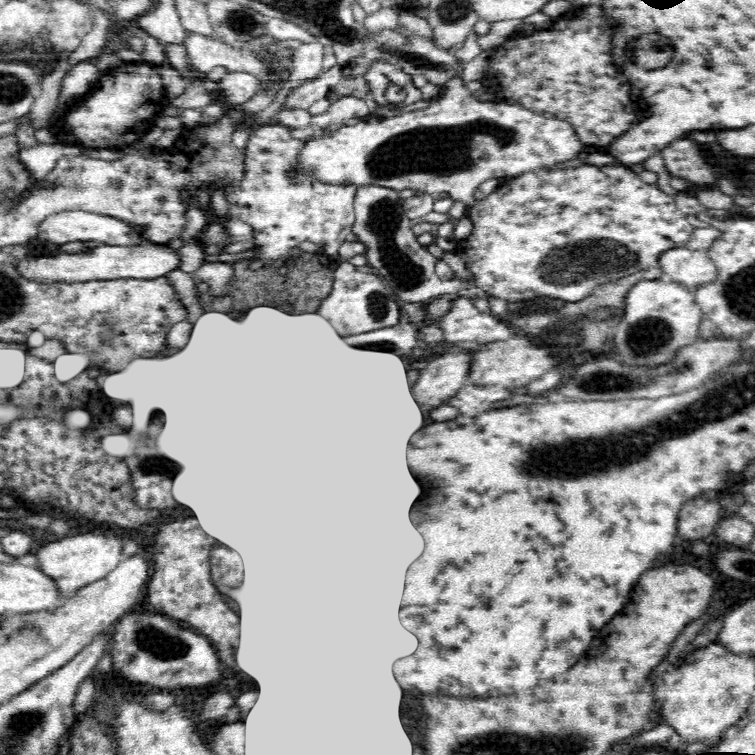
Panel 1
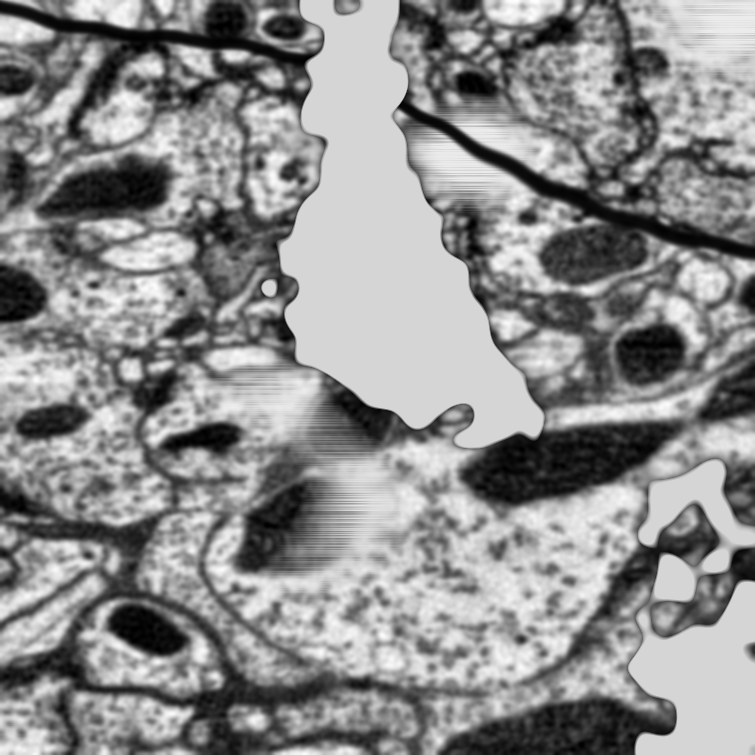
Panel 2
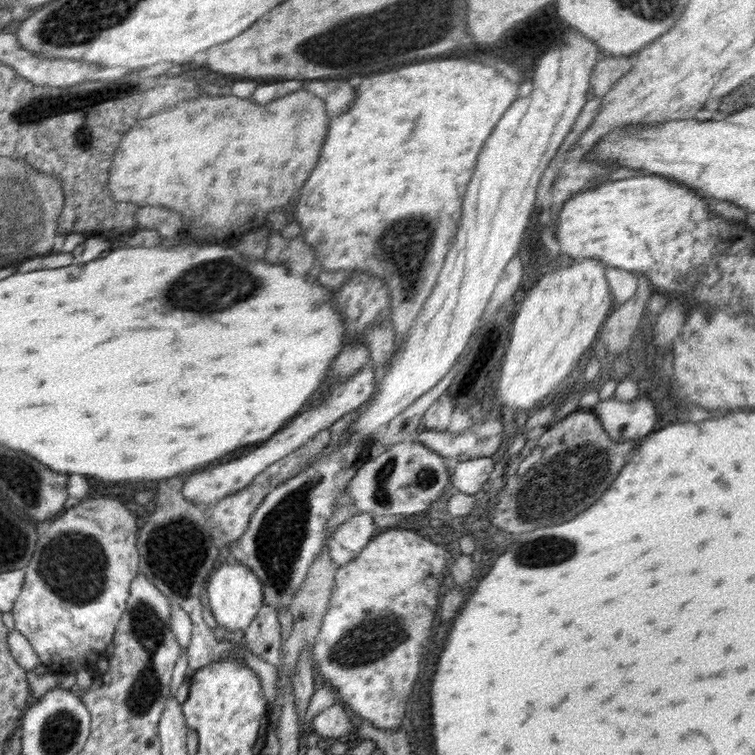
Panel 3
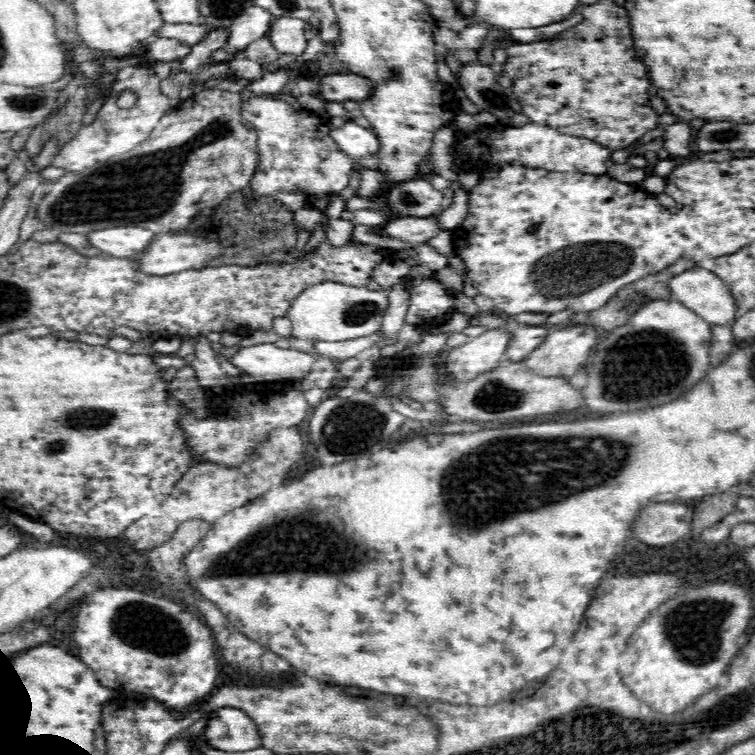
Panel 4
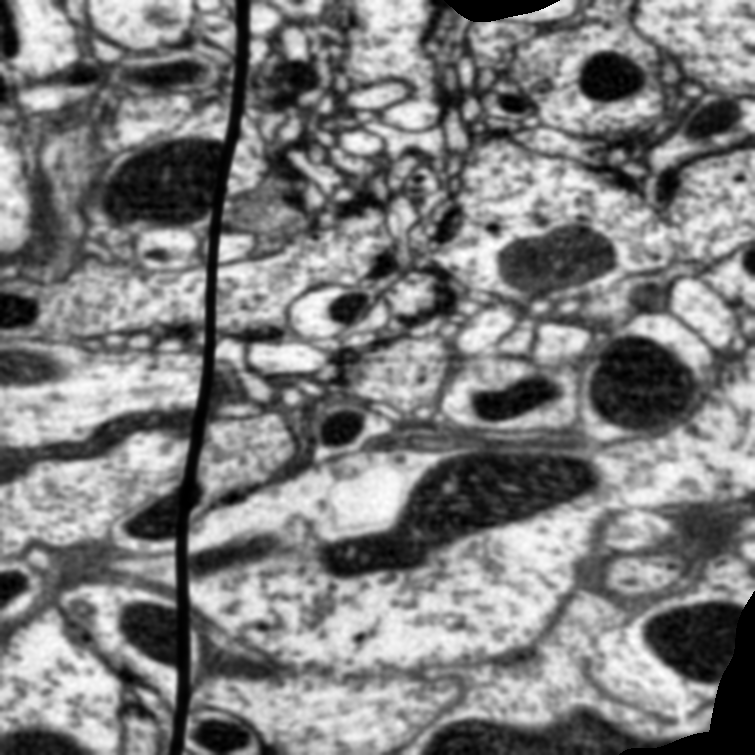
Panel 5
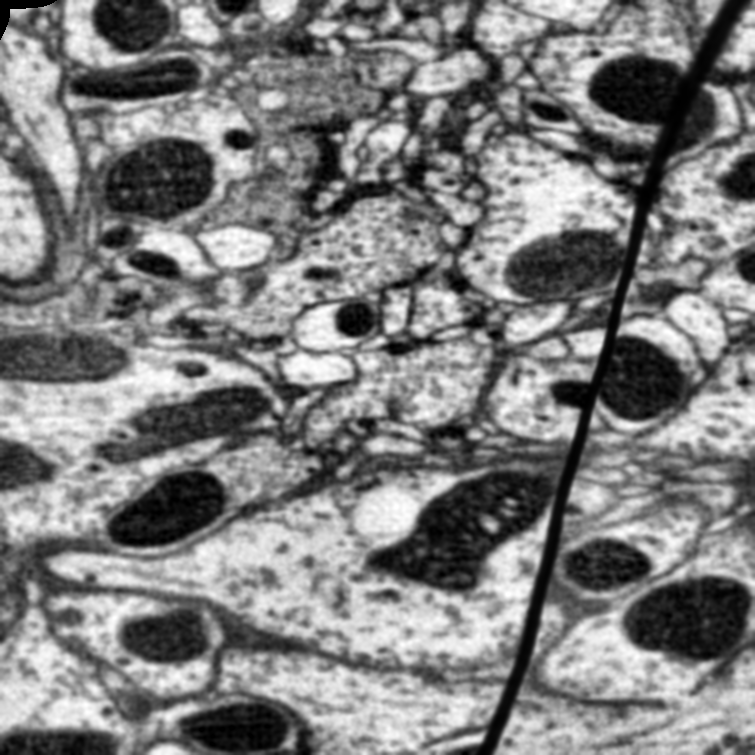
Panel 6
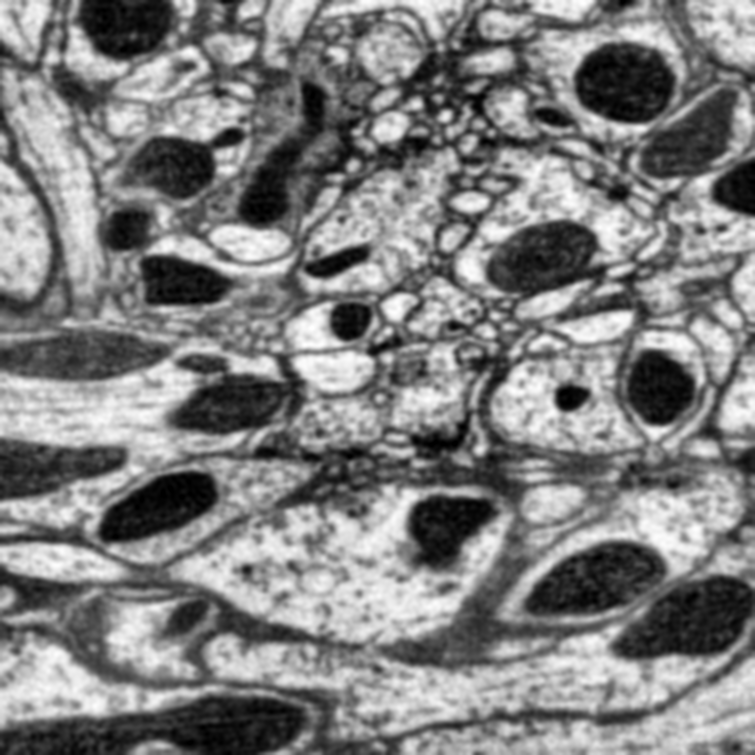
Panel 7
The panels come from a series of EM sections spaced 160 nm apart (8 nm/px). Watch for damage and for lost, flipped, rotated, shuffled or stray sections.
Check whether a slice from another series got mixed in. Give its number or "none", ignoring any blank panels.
3

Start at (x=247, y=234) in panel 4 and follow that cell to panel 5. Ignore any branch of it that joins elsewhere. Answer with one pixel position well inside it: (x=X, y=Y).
(x=274, y=214)

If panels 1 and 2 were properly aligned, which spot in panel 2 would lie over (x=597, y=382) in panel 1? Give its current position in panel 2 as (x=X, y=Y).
(x=598, y=386)

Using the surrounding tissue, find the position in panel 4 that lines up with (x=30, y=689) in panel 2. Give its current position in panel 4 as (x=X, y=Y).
(x=38, y=689)

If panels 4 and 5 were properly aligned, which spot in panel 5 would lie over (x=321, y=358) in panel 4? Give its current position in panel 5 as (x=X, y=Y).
(x=315, y=352)

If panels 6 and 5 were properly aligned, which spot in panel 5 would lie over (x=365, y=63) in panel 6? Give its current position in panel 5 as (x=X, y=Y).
(x=353, y=68)

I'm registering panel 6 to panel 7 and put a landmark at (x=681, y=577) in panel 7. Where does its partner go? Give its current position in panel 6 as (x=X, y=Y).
(x=672, y=574)

